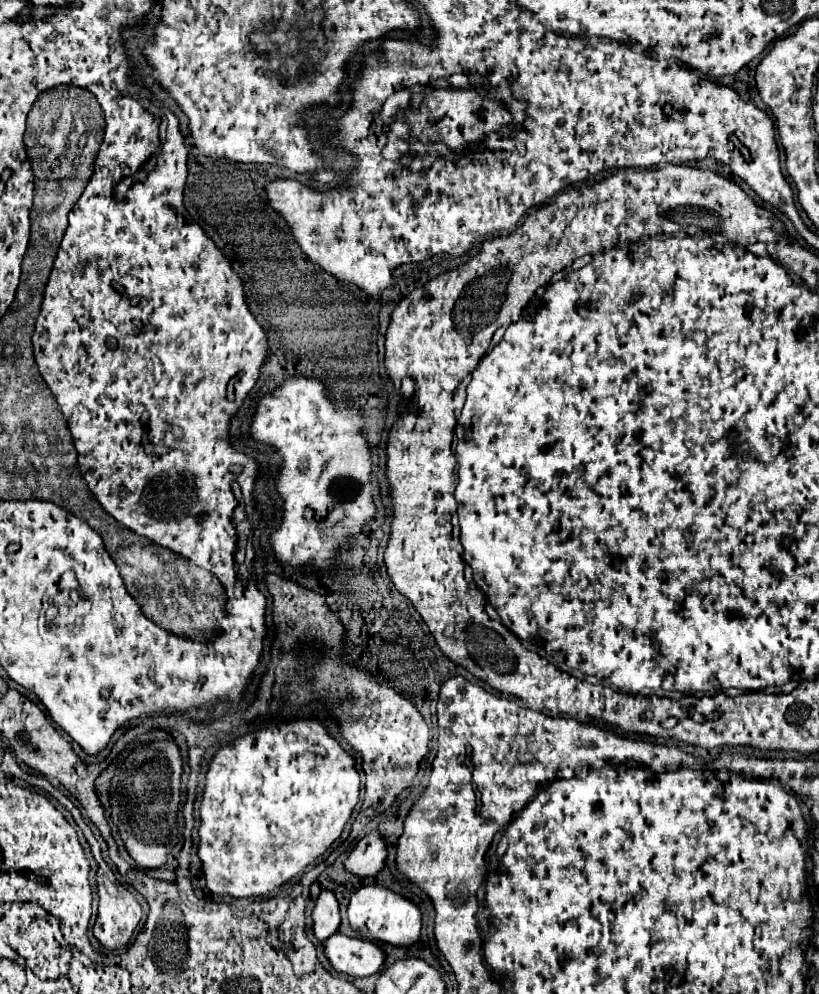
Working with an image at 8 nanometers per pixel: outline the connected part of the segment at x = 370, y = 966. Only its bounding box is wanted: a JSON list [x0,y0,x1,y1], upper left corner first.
[322,932,384,978]

